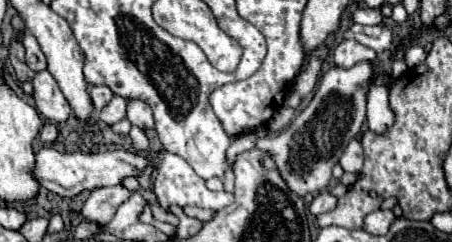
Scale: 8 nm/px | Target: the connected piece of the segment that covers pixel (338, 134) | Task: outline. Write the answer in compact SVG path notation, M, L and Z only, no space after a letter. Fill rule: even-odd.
M361 61L351 69L333 67L319 81L319 89L315 91L311 103L273 139L259 141L259 149L273 157L275 167L287 187L305 197L307 193L323 191L331 181L331 169L339 163L345 147L359 137L363 121L365 121L365 103L367 89L373 79L373 63Z

